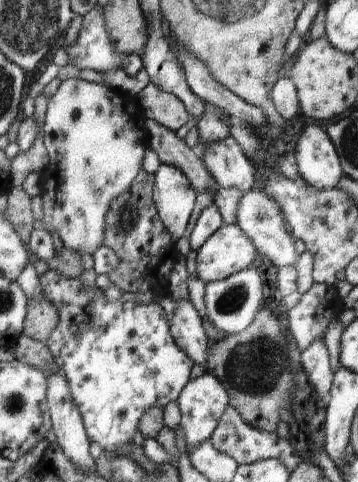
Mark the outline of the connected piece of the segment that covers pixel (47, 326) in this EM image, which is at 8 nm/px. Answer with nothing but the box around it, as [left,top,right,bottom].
[23,299,59,342]

